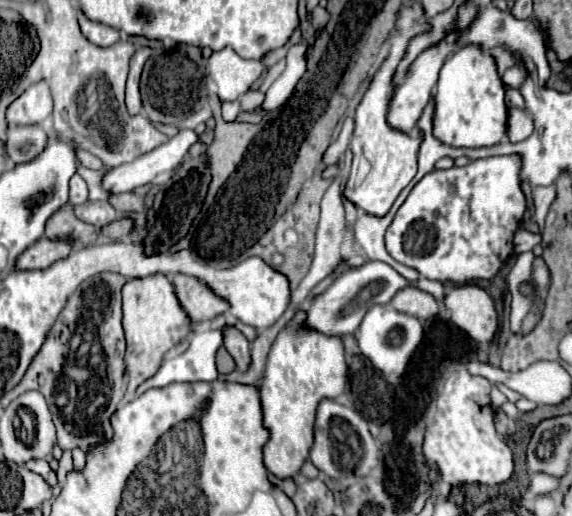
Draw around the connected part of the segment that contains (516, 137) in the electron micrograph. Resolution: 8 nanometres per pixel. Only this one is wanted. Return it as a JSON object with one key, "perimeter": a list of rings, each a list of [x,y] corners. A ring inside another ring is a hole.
{"perimeter":[[[521,108],[507,110],[507,136],[511,142],[521,142],[533,132],[533,120]]]}

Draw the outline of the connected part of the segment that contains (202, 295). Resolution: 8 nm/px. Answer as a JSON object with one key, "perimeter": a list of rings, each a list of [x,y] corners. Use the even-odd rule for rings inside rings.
{"perimeter":[[[175,274],[173,284],[193,324],[229,312],[227,300],[223,300],[221,296],[215,296],[215,292],[211,292],[211,288],[207,288],[207,284],[203,284],[199,278],[187,276],[187,274]]]}

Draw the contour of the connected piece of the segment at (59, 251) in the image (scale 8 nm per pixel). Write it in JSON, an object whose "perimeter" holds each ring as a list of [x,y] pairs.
{"perimeter":[[[37,240],[31,248],[19,254],[19,260],[15,260],[17,270],[43,270],[51,266],[53,262],[67,258],[71,250],[71,242],[67,240]]]}

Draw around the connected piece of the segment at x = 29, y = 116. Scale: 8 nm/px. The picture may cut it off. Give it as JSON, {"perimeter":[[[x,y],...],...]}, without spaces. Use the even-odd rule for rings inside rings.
{"perimeter":[[[47,82],[31,86],[23,96],[19,96],[6,111],[9,124],[45,124],[53,127],[53,98]],[[45,120],[46,122],[43,122]]]}

